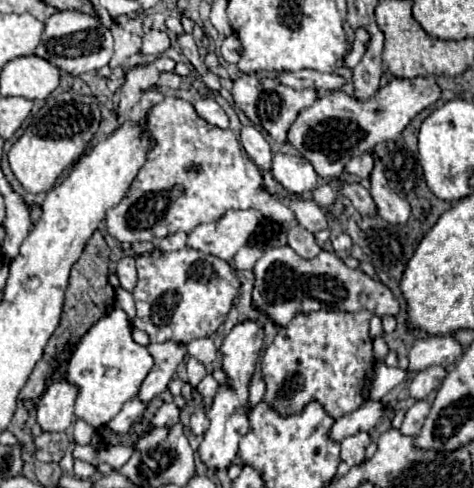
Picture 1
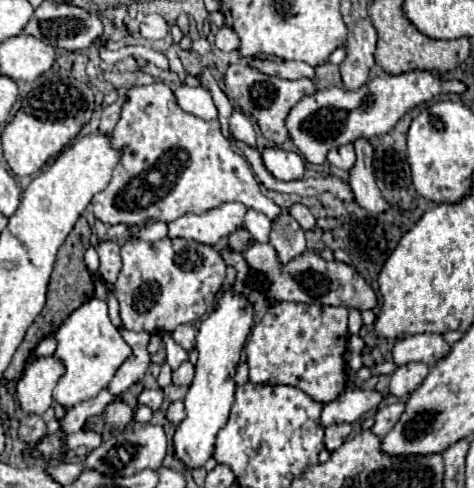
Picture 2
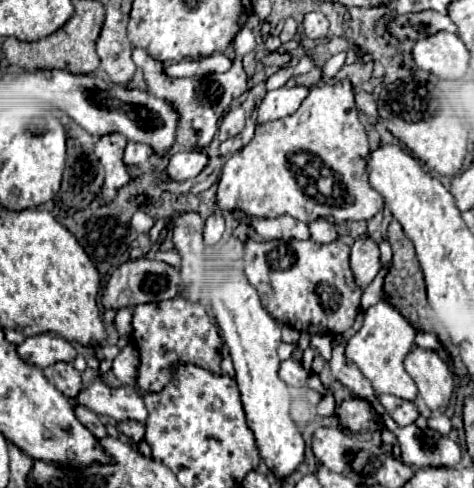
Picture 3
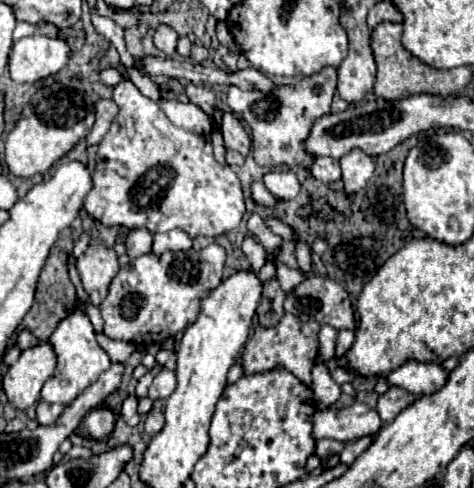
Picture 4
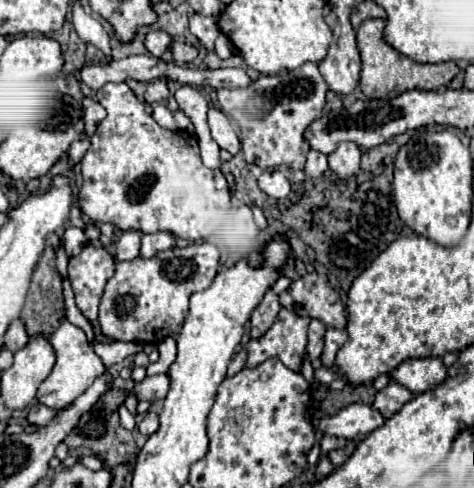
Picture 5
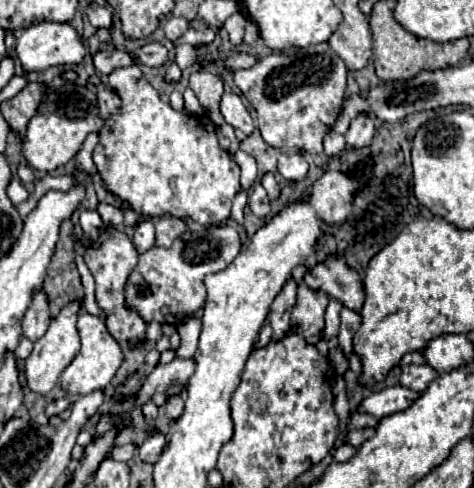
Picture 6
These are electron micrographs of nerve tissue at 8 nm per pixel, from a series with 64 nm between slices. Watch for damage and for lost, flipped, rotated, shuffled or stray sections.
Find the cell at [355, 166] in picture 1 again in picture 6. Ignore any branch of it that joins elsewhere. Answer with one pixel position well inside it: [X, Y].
[334, 143]

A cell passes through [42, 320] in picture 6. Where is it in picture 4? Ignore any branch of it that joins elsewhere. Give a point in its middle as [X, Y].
[26, 340]

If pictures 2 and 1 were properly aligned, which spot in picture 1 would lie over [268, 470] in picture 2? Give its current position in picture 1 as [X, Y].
[292, 478]

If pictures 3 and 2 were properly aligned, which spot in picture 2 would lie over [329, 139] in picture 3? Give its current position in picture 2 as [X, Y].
[144, 139]

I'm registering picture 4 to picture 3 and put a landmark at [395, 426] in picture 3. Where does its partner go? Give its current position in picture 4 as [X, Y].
[58, 433]

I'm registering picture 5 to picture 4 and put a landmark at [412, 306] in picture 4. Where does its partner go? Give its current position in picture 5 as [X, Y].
[405, 301]

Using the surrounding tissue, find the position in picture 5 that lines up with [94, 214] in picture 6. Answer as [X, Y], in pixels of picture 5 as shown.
[76, 226]

